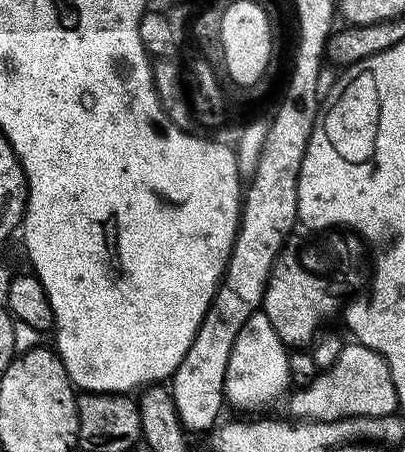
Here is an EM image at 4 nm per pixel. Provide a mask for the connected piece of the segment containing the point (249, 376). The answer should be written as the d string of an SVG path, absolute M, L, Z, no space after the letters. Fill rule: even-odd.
M259 309L244 321L236 343L232 345L226 374L226 403L242 411L258 411L276 402L282 394L285 396L286 387L290 386L287 344L283 343L276 329L272 329L272 321L268 321L265 311Z

